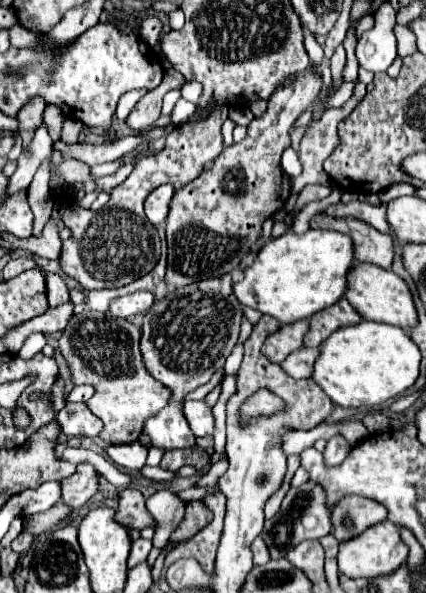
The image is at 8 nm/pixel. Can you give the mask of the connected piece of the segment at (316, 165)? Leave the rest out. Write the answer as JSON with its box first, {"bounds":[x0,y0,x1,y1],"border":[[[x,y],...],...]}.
{"bounds":[292,84,364,192],"border":[[[362,84],[356,86],[354,96],[338,110],[326,110],[324,116],[308,126],[308,132],[300,144],[300,162],[302,162],[302,174],[298,178],[292,178],[292,192],[300,192],[306,184],[330,184],[330,176],[324,172],[322,164],[328,154],[334,152],[340,144],[338,136],[338,124],[358,106],[358,102],[364,98]]]}

